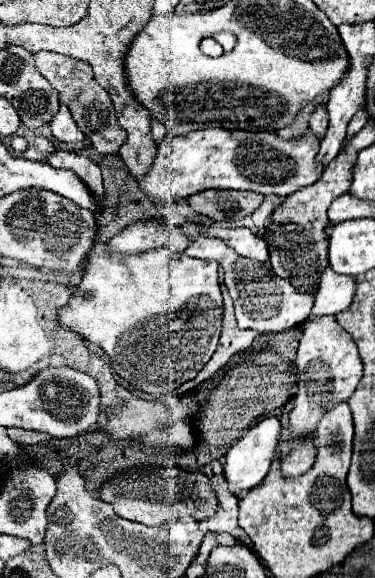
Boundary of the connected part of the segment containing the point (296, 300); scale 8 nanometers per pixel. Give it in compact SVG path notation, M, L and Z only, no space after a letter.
M197 237L193 241L193 245L189 245L185 249L185 253L189 257L215 259L223 267L225 285L227 285L229 295L233 299L235 319L237 319L239 329L253 329L259 333L273 333L273 331L279 333L279 331L287 331L287 329L303 323L311 313L311 307L315 303L315 295L297 291L295 285L277 277L269 263L261 265L259 261L241 257L233 249L229 249L221 239Z

